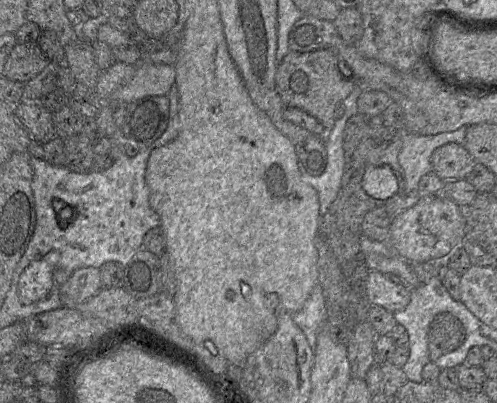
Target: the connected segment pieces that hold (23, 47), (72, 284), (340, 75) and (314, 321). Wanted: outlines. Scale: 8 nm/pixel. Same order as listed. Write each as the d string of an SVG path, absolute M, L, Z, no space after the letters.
M38 42L17 43L4 64L2 78L26 83L42 72L50 62L40 51Z
M94 267L81 268L72 273L60 288L63 307L74 308L84 303L102 289L100 270Z
M319 49L311 52L290 51L278 64L275 74L275 89L284 107L303 110L315 117L325 131L333 128L334 111L356 87L348 66L339 59L335 49Z
M317 283L314 286L301 310L290 314L314 351L319 330L327 319L327 310L321 285Z

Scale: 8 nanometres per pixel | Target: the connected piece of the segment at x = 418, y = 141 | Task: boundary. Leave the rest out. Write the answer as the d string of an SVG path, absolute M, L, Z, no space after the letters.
M468 126L435 135L418 135L402 131L402 148L399 153L399 163L403 169L407 190L418 190L420 179L432 171L431 156L440 146L447 143L463 144Z

